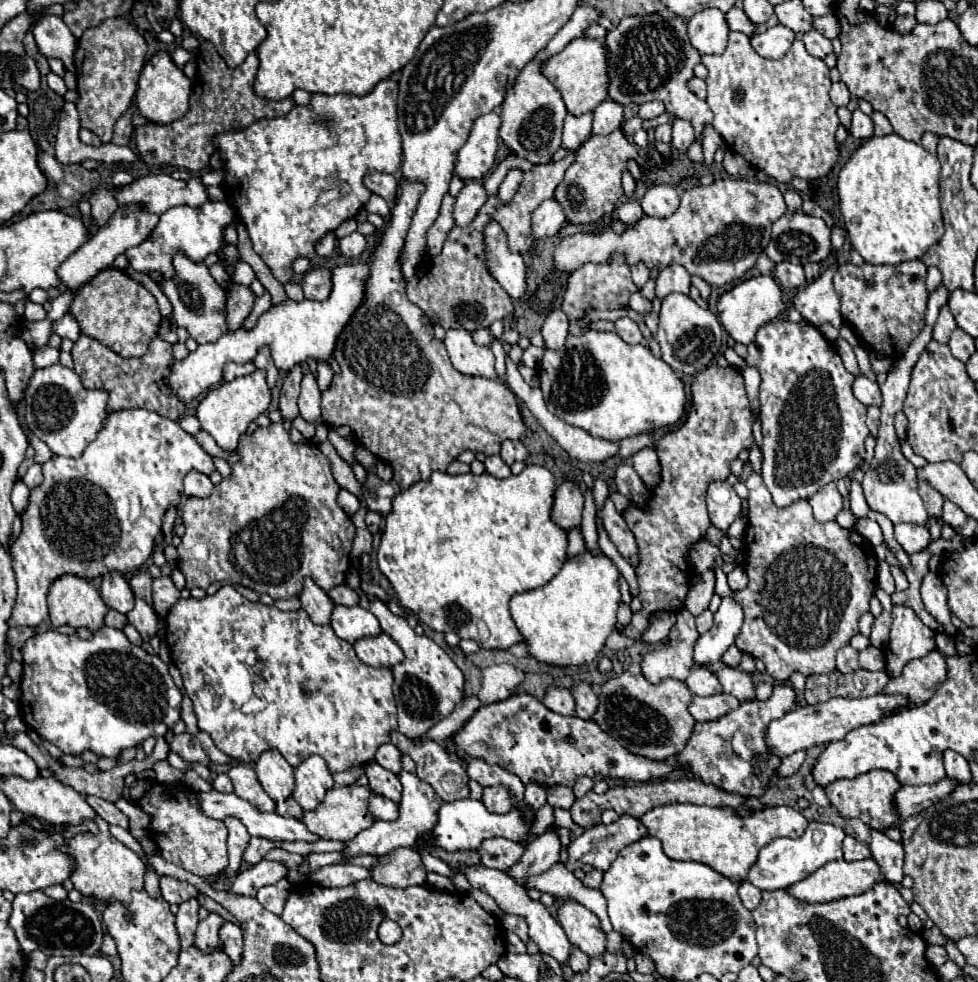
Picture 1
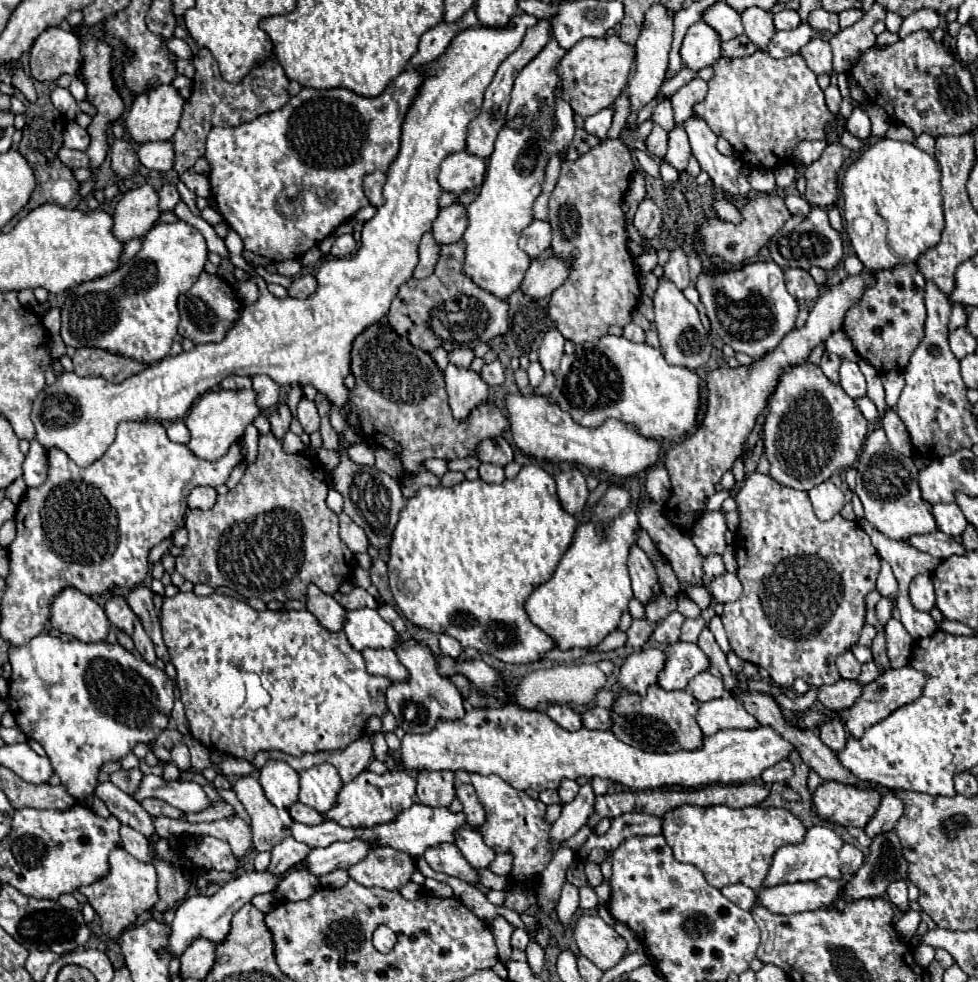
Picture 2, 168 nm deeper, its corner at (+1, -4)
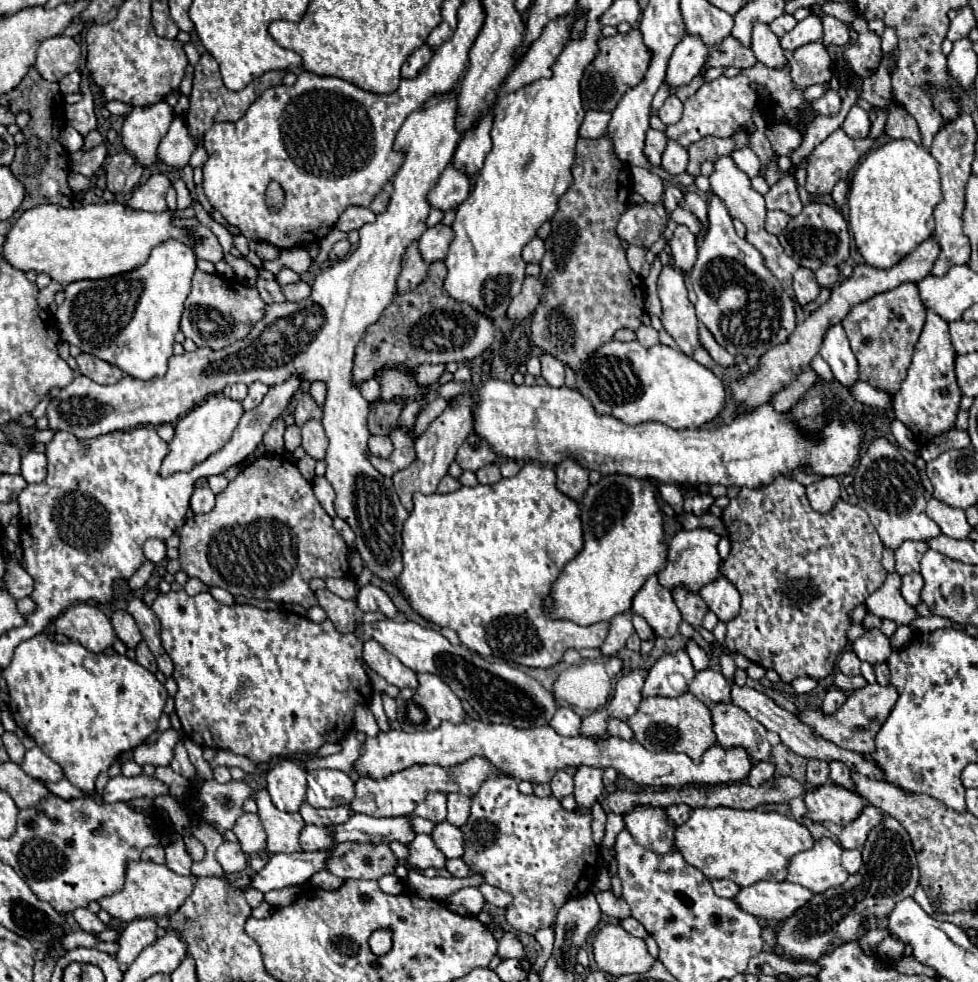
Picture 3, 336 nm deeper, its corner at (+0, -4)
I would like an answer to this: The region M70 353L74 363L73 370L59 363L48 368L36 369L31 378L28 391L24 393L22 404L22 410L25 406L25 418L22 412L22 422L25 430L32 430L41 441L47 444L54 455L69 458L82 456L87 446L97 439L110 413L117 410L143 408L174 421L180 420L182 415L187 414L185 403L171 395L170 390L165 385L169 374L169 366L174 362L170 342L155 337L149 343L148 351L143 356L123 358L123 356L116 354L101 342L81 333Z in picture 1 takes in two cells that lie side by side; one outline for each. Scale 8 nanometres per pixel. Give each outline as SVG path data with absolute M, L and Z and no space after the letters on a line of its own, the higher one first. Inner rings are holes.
M81 333L70 353L74 363L73 370L81 378L83 386L88 389L103 388L109 392L110 413L117 410L143 408L174 421L180 420L182 415L187 414L185 403L171 395L165 385L169 366L174 362L170 342L155 337L149 343L148 351L143 356L123 358L101 342Z
M61 364L36 369L28 391L24 393L22 422L51 449L54 455L79 458L102 430L110 415L109 392L103 388L88 389L74 370Z

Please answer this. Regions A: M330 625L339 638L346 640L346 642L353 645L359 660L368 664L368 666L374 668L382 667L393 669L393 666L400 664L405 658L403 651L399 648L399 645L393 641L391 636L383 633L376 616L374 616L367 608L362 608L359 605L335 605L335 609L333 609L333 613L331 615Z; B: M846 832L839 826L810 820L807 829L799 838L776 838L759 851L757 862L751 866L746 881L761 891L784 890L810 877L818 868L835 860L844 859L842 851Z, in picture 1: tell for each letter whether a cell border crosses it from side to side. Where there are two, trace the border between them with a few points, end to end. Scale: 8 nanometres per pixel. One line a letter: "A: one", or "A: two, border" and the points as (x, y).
A: two, border (382, 633), (361, 637), (352, 644)
B: one

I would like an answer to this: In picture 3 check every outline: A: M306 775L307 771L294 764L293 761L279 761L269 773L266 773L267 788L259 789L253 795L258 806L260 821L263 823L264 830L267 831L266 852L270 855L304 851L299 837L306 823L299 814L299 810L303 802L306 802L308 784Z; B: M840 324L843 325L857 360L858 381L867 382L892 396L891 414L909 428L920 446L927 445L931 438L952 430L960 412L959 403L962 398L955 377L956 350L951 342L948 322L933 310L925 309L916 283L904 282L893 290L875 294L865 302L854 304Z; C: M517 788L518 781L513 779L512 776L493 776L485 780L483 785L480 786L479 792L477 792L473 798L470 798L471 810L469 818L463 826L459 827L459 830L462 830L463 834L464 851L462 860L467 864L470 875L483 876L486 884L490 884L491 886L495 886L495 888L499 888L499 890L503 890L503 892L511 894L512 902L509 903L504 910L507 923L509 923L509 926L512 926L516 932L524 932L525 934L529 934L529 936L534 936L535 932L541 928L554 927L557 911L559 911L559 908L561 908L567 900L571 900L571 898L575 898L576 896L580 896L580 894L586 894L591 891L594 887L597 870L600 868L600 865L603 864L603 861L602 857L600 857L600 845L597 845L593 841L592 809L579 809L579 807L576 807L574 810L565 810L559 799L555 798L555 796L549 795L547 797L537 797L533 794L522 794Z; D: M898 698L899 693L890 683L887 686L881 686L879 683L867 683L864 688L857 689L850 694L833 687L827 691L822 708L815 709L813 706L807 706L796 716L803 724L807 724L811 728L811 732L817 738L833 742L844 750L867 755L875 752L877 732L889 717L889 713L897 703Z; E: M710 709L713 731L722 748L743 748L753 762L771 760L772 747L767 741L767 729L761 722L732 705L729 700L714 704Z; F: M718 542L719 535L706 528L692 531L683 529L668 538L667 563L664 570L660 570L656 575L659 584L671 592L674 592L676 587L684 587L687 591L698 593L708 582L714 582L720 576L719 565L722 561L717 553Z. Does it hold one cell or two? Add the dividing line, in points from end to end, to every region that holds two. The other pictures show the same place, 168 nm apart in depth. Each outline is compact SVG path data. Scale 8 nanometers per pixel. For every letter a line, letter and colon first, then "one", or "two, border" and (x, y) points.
A: two, border (266, 788), (270, 800), (276, 807), (284, 811), (298, 812)
B: two, border (926, 309), (924, 323), (906, 368), (906, 375), (893, 396)
C: one
D: two, border (848, 694), (846, 700), (834, 712), (825, 713), (819, 709)
E: one
F: one

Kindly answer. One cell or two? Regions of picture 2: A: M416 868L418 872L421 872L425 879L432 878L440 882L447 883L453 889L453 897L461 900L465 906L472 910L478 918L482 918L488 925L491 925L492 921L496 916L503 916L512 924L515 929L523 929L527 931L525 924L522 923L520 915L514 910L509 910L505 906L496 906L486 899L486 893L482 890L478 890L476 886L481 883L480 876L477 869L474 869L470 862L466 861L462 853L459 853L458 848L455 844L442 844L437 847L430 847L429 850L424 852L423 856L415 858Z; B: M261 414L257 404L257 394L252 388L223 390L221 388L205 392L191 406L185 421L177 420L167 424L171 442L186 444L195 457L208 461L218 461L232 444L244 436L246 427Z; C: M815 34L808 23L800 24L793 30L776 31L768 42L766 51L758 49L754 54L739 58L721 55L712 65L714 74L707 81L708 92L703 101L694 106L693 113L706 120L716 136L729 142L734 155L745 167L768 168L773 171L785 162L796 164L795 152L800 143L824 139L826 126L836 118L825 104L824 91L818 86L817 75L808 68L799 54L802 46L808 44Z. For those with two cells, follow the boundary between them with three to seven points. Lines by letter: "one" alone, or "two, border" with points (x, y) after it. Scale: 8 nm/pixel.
A: two, border (423, 856), (423, 859), (436, 871), (459, 877), (475, 887)
B: two, border (185, 421), (185, 426), (190, 434), (187, 445)
C: two, border (766, 51), (776, 58), (798, 53)

